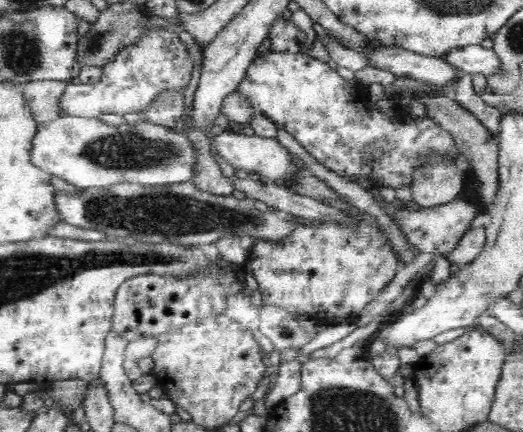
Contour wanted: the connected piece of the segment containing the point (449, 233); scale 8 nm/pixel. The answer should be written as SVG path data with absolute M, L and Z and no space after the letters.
M456 198L436 208L424 208L424 210L415 206L405 208L404 205L398 205L394 212L397 224L400 224L400 229L414 248L419 252L440 254L444 257L454 250L454 246L471 227L471 222L479 215L485 215L484 206L481 203L478 205L461 198Z

